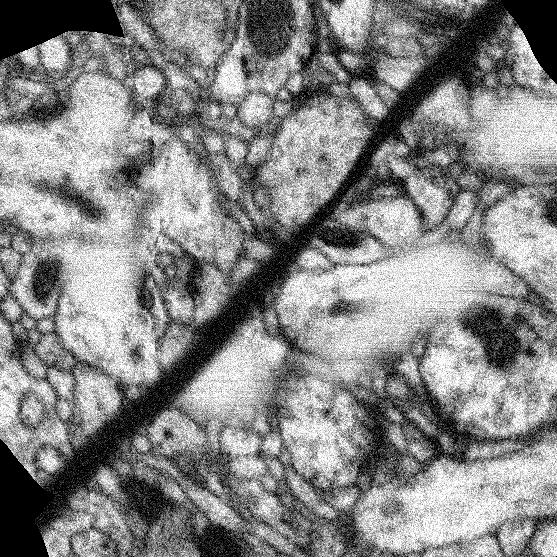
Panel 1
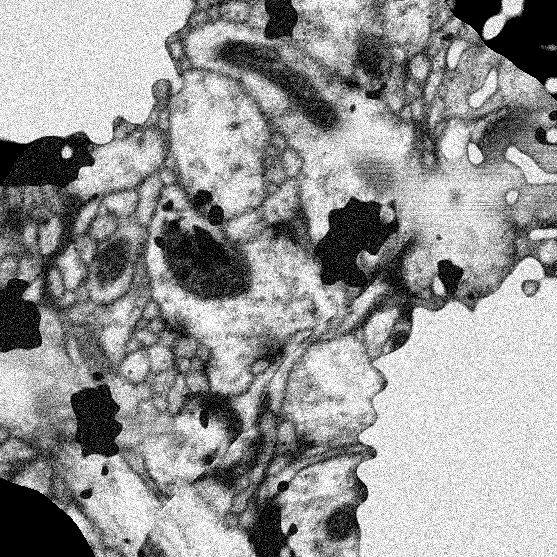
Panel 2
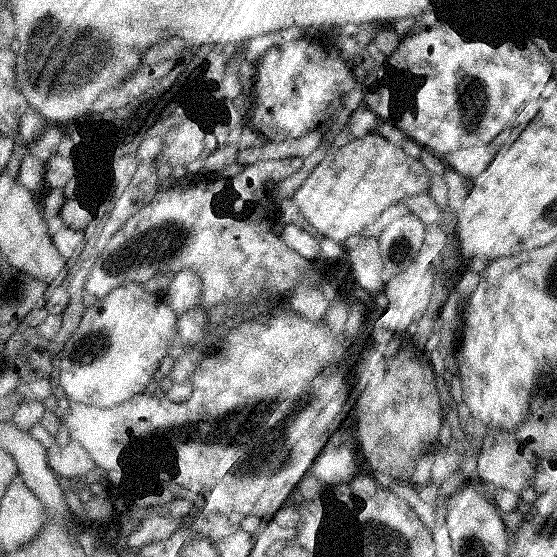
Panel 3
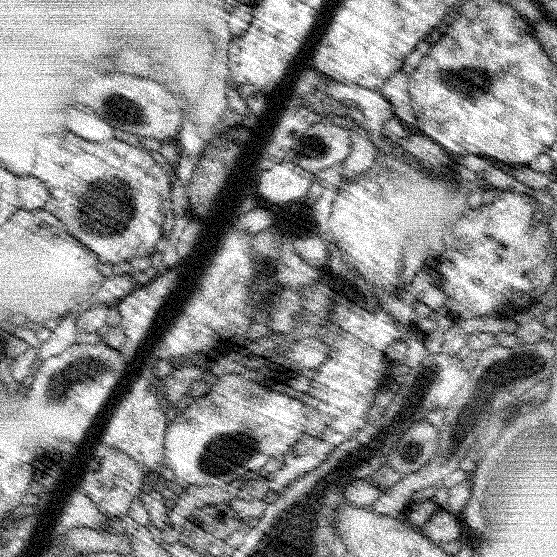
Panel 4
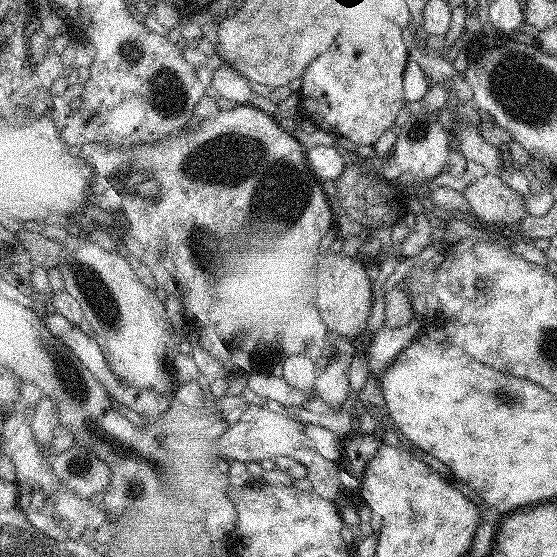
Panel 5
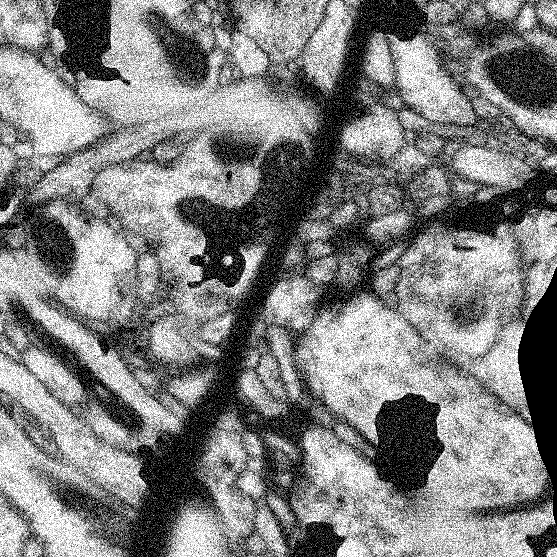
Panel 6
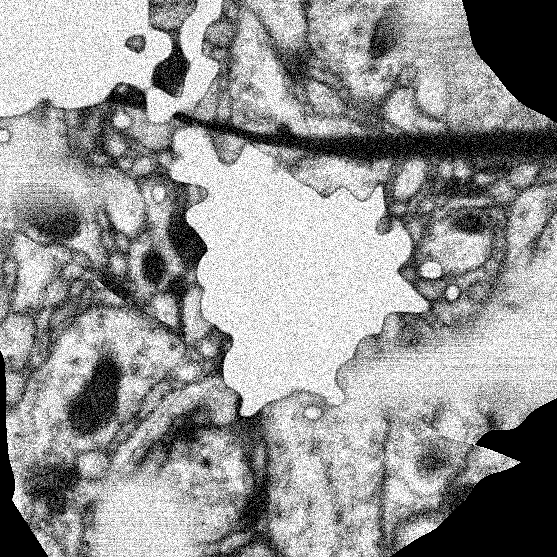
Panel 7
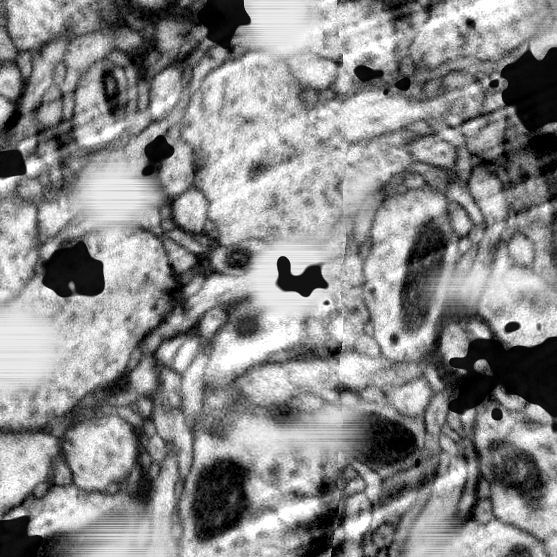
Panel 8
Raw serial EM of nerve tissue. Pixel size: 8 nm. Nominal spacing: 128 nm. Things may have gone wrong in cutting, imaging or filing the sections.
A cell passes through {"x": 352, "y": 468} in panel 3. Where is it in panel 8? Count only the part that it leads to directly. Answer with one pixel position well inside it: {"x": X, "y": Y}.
{"x": 164, "y": 90}

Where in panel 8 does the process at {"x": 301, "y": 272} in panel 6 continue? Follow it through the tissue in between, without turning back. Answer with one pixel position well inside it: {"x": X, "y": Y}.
{"x": 175, "y": 172}

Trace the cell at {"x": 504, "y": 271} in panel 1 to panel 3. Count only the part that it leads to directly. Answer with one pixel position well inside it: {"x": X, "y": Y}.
{"x": 470, "y": 161}

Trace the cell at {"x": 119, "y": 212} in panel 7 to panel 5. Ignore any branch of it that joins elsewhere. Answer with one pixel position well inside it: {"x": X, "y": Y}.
{"x": 257, "y": 433}

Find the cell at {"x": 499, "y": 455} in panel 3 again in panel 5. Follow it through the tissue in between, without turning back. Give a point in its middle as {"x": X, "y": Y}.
{"x": 494, "y": 201}

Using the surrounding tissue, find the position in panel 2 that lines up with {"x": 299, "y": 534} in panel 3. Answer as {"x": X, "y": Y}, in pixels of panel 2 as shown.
{"x": 458, "y": 132}

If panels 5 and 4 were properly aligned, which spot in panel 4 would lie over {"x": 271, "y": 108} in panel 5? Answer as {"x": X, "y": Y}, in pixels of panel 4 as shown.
{"x": 129, "y": 281}

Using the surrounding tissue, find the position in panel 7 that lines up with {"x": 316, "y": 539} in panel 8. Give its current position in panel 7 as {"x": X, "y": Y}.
{"x": 17, "y": 373}

